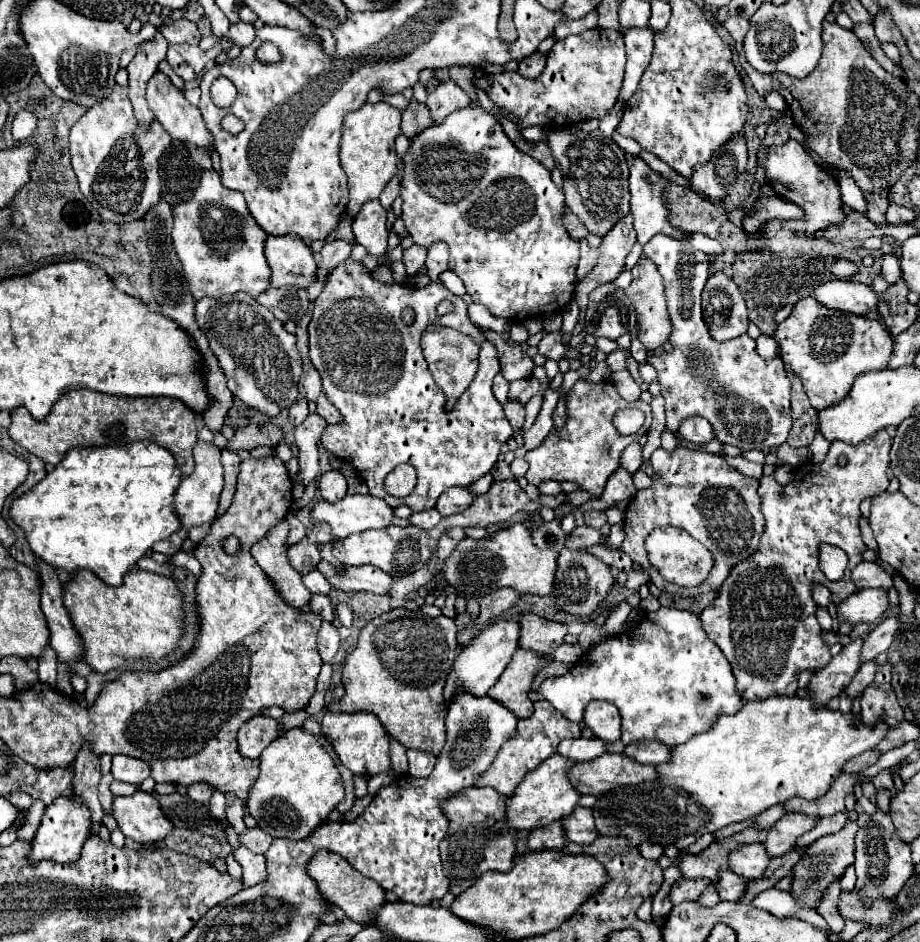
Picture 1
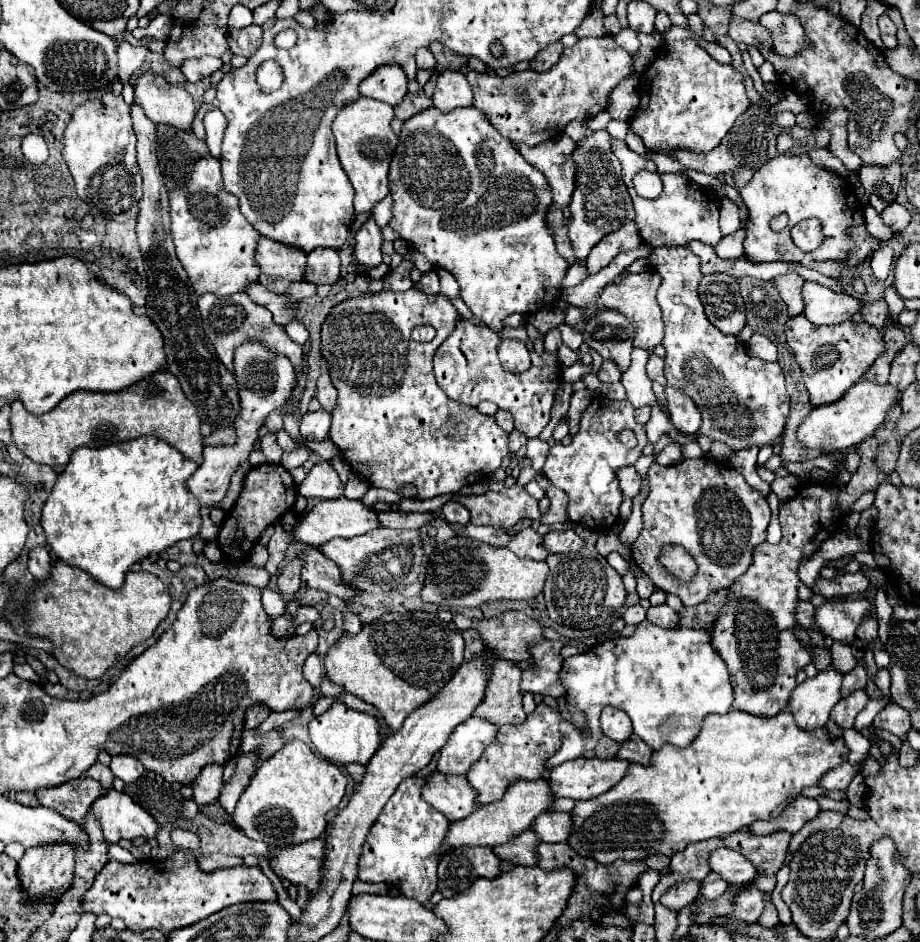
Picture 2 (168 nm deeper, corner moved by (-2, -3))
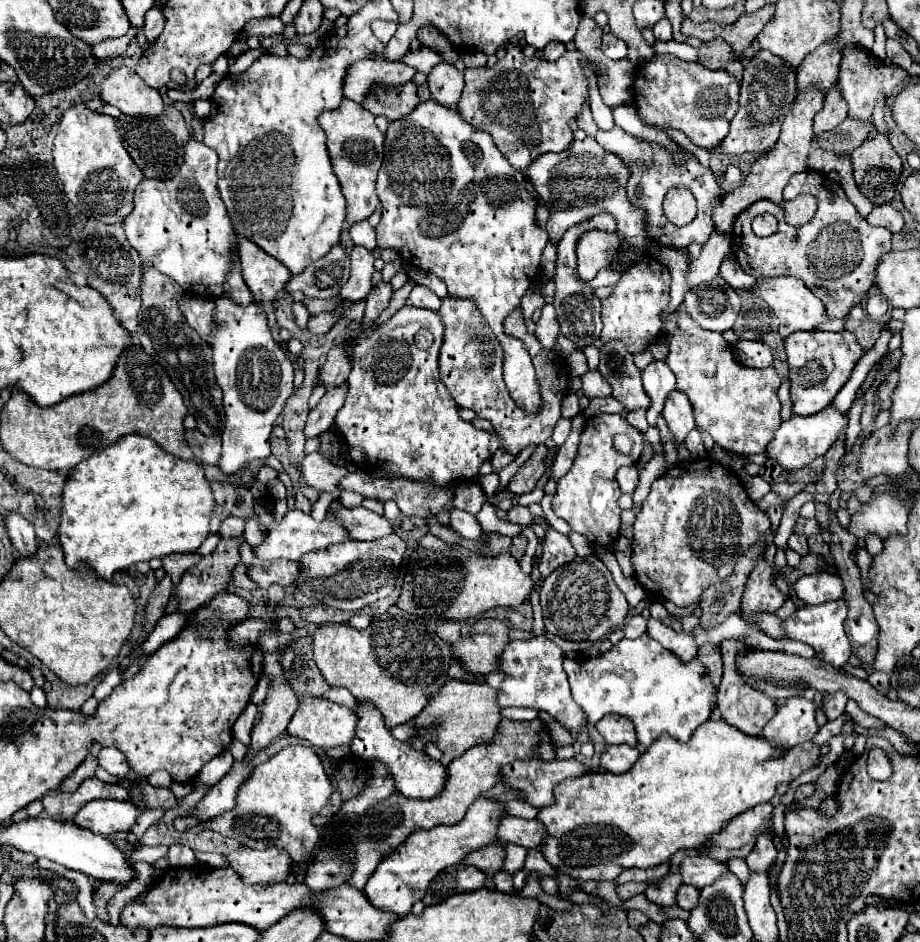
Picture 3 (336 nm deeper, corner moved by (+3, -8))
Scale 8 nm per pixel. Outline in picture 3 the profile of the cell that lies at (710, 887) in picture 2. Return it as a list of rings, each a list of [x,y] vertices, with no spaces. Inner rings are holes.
[[[680,886],[676,892],[676,904],[684,910],[692,910],[698,904],[698,888],[692,886]]]

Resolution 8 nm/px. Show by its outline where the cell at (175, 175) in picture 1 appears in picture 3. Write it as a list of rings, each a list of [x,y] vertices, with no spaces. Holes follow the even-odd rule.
[[[166,104],[164,114],[154,116],[154,118],[120,114],[116,120],[118,120],[118,132],[122,136],[122,142],[126,144],[130,158],[140,166],[140,170],[144,172],[146,178],[166,180],[166,178],[172,178],[178,174],[178,170],[184,162],[184,158],[182,158],[184,146],[190,140],[190,134],[188,134],[182,114],[174,106]]]

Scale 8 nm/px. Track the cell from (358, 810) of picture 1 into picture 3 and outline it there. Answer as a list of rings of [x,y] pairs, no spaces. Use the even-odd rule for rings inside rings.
[[[242,846],[238,852],[226,856],[228,866],[236,870],[246,884],[274,884],[286,880],[292,860],[282,848],[252,850]]]

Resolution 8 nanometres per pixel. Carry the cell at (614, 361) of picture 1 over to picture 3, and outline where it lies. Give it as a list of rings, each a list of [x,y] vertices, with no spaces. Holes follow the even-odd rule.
[[[598,370],[588,372],[588,376],[582,376],[582,392],[586,398],[606,398],[610,396],[610,384],[606,384],[606,380],[602,378],[602,374]]]

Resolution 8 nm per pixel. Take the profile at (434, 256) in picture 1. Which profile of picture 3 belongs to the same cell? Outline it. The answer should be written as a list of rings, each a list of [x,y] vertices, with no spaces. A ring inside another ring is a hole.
[[[414,286],[408,300],[416,308],[428,308],[434,312],[438,312],[438,308],[440,308],[440,298],[426,286]]]

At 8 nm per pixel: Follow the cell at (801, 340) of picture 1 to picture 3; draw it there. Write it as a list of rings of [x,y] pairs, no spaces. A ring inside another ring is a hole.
[[[848,330],[842,332],[794,332],[786,342],[788,366],[790,366],[790,400],[792,400],[792,414],[798,416],[812,416],[826,408],[838,390],[850,378],[856,362],[862,358],[864,350],[860,348],[856,336]]]

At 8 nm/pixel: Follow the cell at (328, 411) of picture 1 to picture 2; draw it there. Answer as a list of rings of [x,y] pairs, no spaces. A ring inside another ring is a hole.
[[[323,373],[317,381],[317,399],[321,403],[321,409],[325,409],[327,413],[333,411],[335,407],[335,399],[337,399],[337,391],[329,379],[329,373]]]

